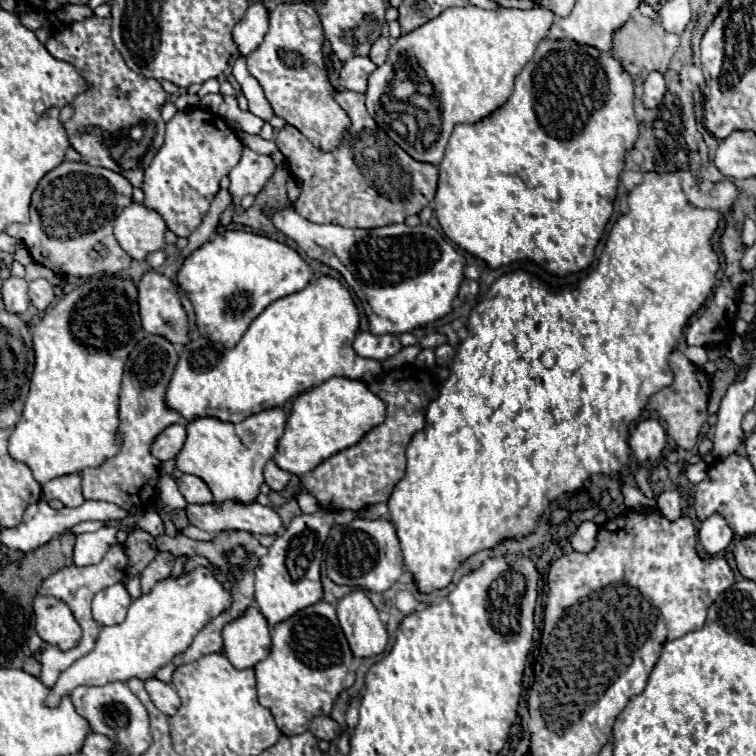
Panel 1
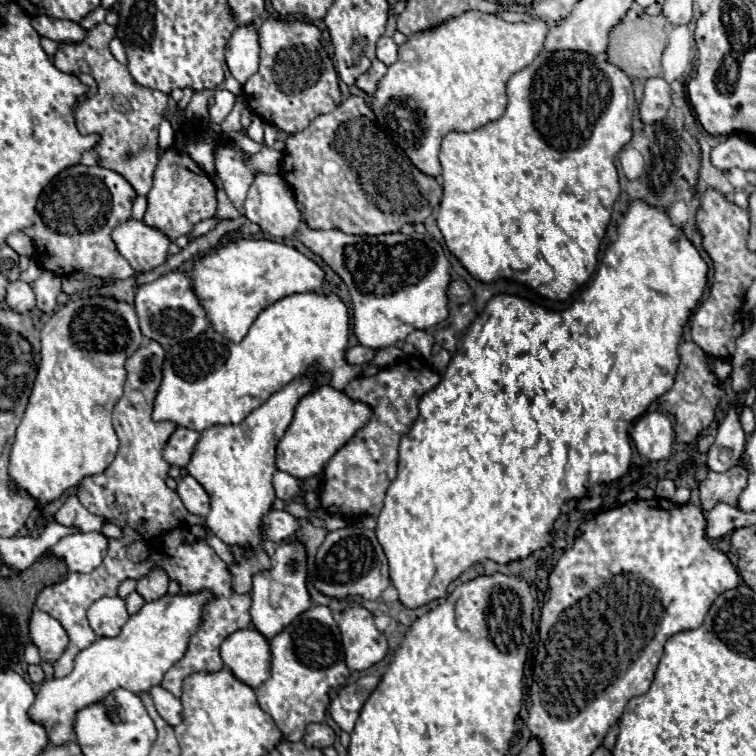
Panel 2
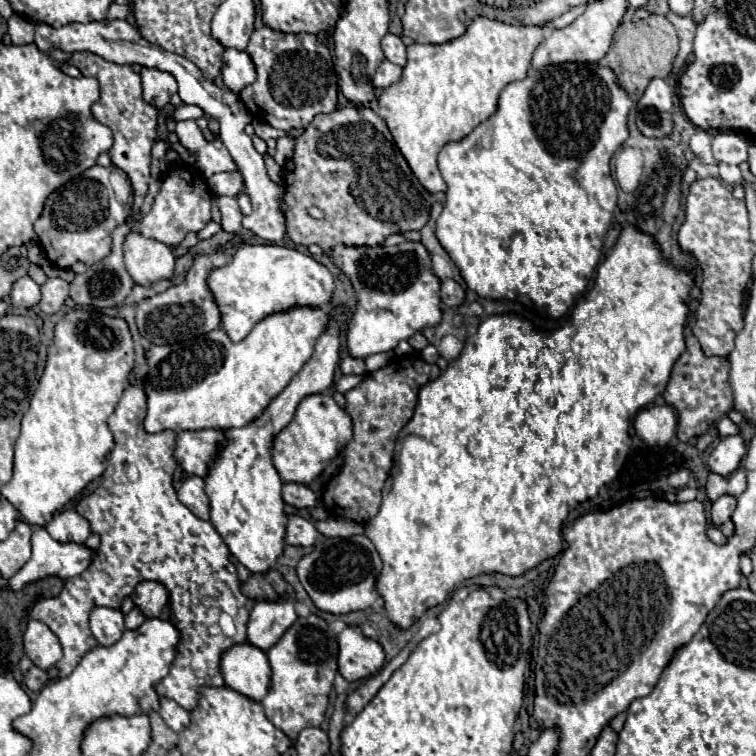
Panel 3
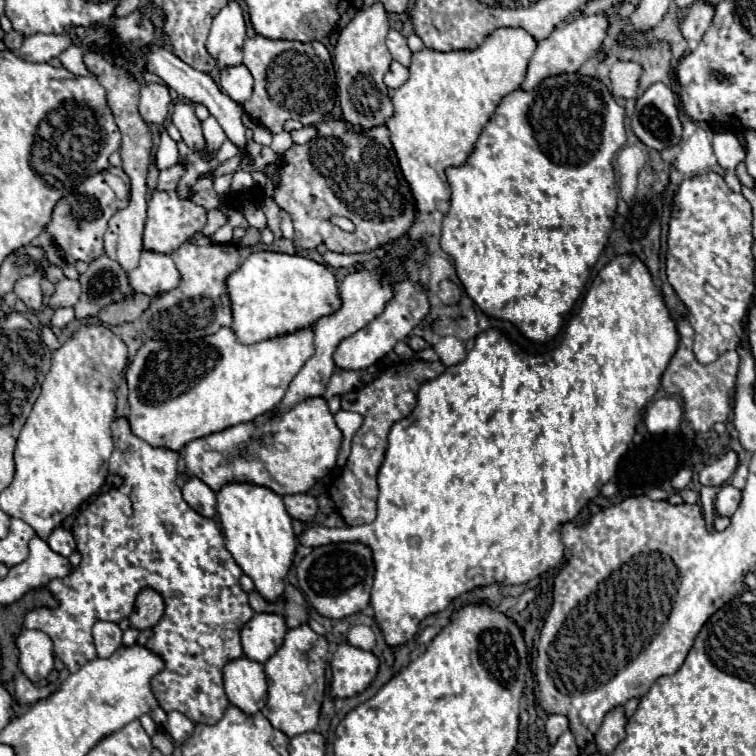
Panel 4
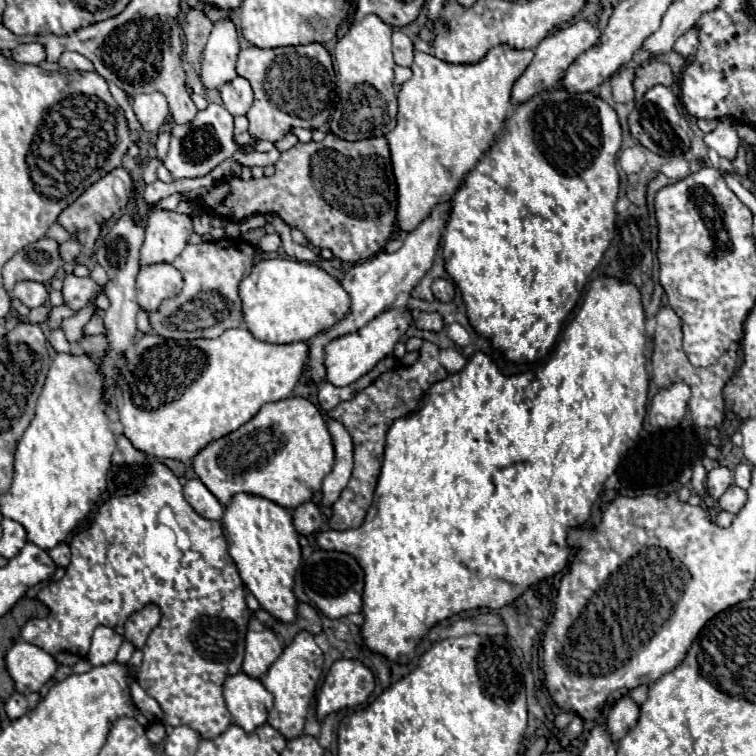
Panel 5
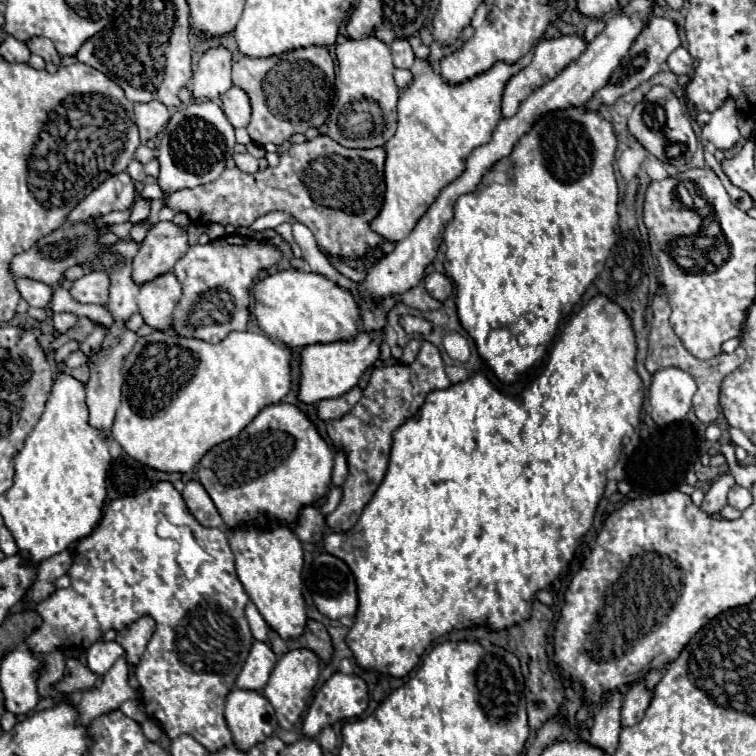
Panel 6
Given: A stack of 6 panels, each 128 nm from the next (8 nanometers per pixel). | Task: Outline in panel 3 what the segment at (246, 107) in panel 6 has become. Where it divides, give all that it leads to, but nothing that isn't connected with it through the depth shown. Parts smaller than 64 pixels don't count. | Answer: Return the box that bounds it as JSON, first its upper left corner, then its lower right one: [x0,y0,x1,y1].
[222,50,256,94]

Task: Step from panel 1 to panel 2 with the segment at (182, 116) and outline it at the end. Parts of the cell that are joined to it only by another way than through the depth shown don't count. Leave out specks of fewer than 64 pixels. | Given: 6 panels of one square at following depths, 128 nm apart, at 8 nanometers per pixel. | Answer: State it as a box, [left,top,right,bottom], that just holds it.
[144,132,216,240]

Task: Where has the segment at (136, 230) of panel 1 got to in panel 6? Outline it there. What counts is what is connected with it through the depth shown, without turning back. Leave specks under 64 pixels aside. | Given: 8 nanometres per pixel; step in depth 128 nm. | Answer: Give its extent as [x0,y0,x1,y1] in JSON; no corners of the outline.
[138,272,182,330]

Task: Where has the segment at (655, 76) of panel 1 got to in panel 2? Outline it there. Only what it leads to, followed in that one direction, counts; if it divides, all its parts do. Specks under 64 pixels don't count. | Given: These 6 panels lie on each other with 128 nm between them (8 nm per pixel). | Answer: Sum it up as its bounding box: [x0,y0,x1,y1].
[640,78,672,124]

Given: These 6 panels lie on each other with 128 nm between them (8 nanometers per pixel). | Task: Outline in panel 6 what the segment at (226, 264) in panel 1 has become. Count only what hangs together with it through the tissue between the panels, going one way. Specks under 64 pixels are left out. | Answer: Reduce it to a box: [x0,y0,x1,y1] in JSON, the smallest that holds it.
[254,270,362,348]

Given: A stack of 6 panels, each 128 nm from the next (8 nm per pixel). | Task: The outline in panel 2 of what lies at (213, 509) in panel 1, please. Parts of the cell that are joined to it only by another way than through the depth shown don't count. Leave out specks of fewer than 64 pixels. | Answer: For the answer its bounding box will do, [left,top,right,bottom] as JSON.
[264,510,300,542]

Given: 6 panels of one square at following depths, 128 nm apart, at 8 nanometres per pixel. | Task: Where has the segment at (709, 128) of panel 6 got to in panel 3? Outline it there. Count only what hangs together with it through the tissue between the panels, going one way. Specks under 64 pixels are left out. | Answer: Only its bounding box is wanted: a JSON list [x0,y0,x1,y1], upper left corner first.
[712,132,748,164]

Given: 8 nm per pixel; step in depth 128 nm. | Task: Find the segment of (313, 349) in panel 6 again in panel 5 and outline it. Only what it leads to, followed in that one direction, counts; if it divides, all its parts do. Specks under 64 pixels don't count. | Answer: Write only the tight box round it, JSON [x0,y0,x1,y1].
[324,310,412,386]

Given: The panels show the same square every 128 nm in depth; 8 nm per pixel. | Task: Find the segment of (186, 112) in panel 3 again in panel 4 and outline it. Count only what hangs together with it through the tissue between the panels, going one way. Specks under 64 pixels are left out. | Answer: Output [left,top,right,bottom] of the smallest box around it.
[154,130,178,170]

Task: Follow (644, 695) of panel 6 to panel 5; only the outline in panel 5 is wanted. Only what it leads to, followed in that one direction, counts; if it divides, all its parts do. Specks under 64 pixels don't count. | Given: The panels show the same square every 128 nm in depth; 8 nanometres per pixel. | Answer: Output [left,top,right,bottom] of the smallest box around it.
[606,696,640,742]

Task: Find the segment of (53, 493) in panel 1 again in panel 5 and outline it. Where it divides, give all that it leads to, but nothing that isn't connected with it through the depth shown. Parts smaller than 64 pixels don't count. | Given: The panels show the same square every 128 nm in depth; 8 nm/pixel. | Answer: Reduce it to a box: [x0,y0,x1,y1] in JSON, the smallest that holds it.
[50,544,70,568]

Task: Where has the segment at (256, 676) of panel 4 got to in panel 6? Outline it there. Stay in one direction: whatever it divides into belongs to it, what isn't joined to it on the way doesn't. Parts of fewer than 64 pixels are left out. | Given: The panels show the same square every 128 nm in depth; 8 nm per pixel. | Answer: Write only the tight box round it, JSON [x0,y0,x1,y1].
[224,688,278,748]

